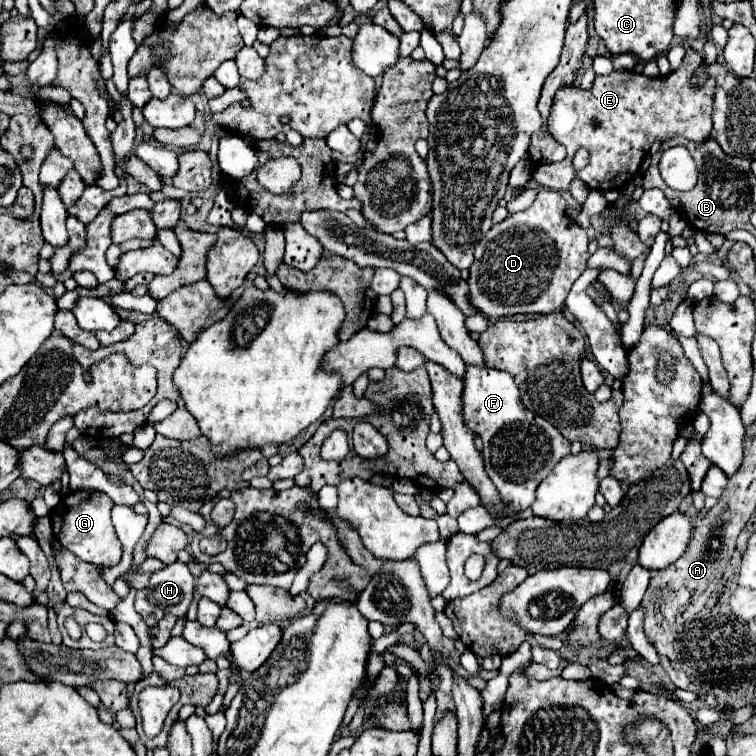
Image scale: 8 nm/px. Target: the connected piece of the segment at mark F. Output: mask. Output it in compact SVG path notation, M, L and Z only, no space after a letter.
M467 365L463 389L463 415L467 427L483 439L485 471L501 493L501 499L515 513L525 511L535 499L533 491L553 471L553 467L571 453L571 443L557 431L543 431L549 427L539 415L527 415L519 389L509 373L489 367Z

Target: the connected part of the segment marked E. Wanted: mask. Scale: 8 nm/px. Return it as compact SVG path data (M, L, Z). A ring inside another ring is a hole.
M687 51L681 67L667 77L647 79L647 77L637 75L633 71L623 71L623 73L613 71L611 75L597 75L591 89L583 89L583 87L577 87L577 85L561 87L555 93L555 99L553 99L553 105L551 105L549 133L561 145L565 145L567 157L559 163L537 165L533 171L533 179L541 187L553 189L553 191L567 191L571 179L575 179L575 177L579 177L589 189L597 189L597 191L621 189L623 185L627 185L635 177L635 173L639 173L641 159L649 153L649 147L655 141L663 143L671 137L685 137L689 141L705 141L711 135L711 129L713 129L713 123L711 123L713 93L705 93L703 89L695 91L691 87L691 77L693 77L695 69L699 67L699 63L701 63L701 55L697 51ZM579 147L587 147L589 153L591 153L591 159L589 159L589 167L575 173L573 167L571 167L571 159L573 159L573 155Z

